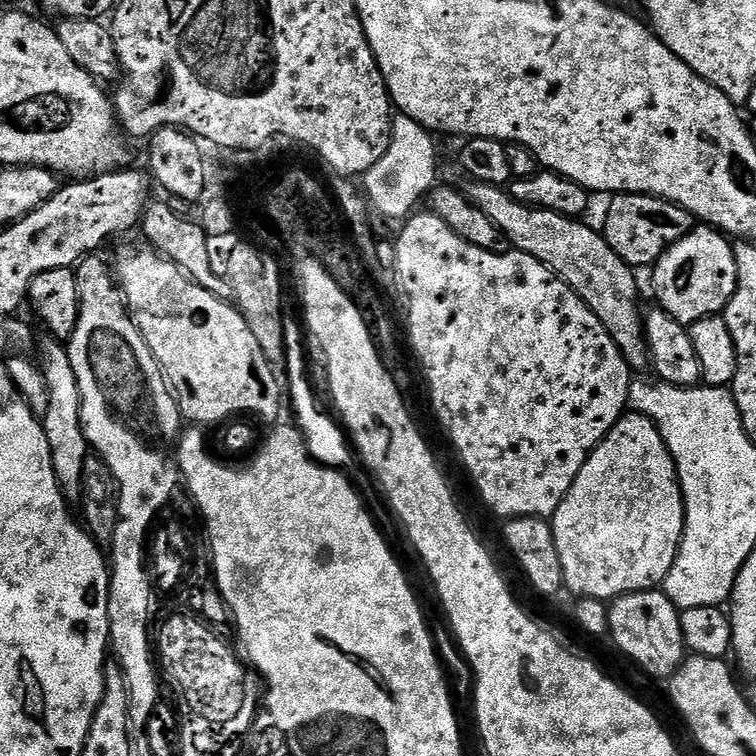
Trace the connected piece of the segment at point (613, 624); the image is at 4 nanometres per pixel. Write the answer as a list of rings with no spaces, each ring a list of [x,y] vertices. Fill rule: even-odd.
[[[662,590],[627,592],[625,596],[618,596],[608,604],[610,640],[613,640],[646,675],[670,678],[686,659],[682,626],[680,625],[680,613],[681,609],[676,608],[674,602],[670,602],[670,598],[666,598],[666,594]]]

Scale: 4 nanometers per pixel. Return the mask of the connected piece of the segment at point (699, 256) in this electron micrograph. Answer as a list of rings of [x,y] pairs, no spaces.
[[[707,226],[693,227],[680,240],[675,240],[651,265],[652,288],[656,291],[655,302],[664,312],[673,316],[678,323],[690,325],[707,316],[718,316],[730,302],[736,289],[736,254],[729,237],[723,232]]]

